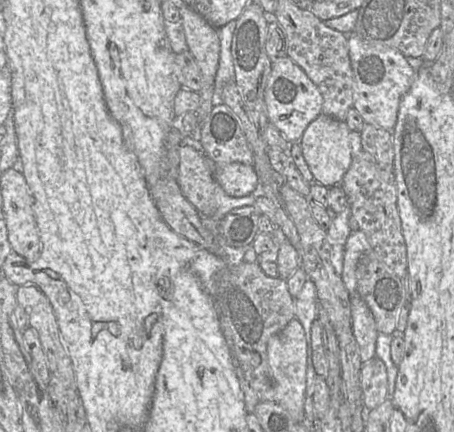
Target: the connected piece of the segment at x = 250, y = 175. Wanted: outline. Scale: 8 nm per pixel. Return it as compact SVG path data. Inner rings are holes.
M241 163L214 165L214 177L221 188L233 197L253 194L260 185L253 165Z

